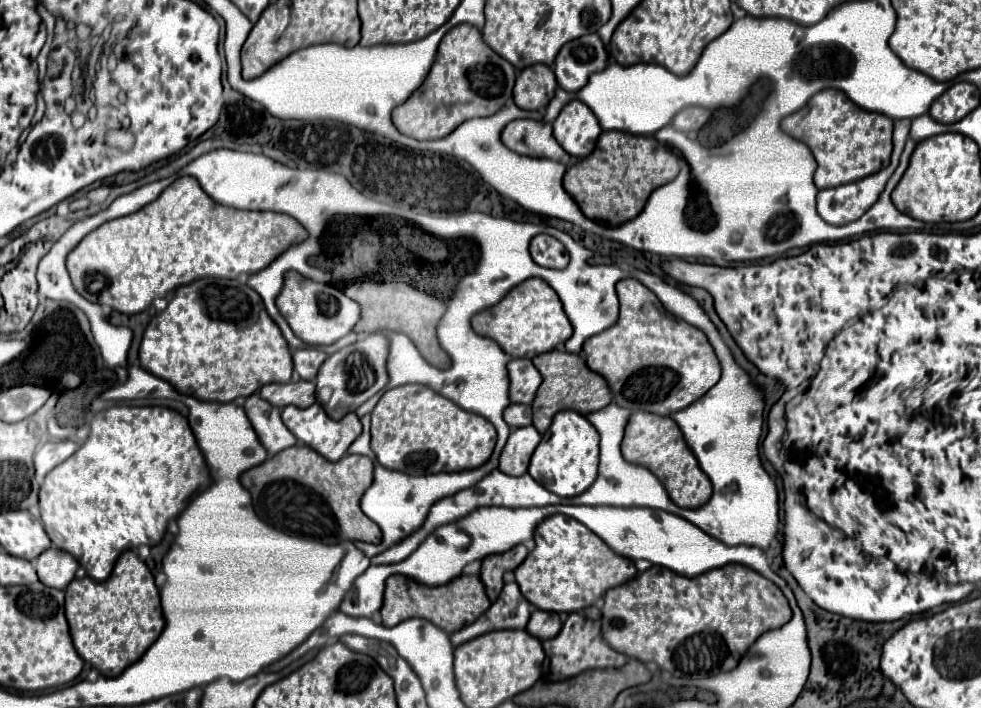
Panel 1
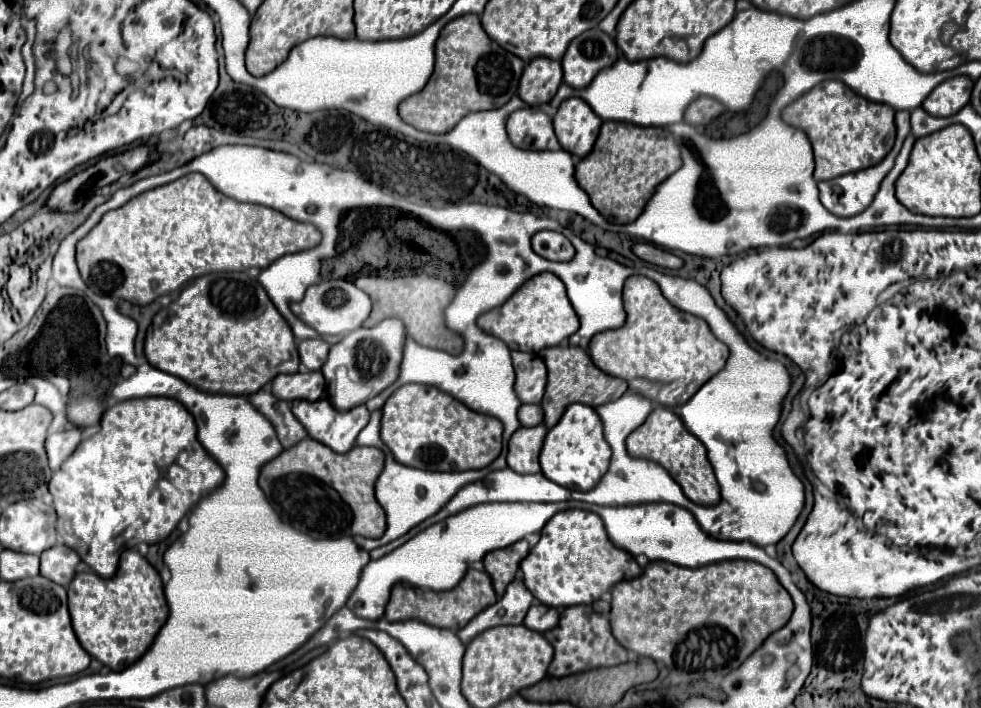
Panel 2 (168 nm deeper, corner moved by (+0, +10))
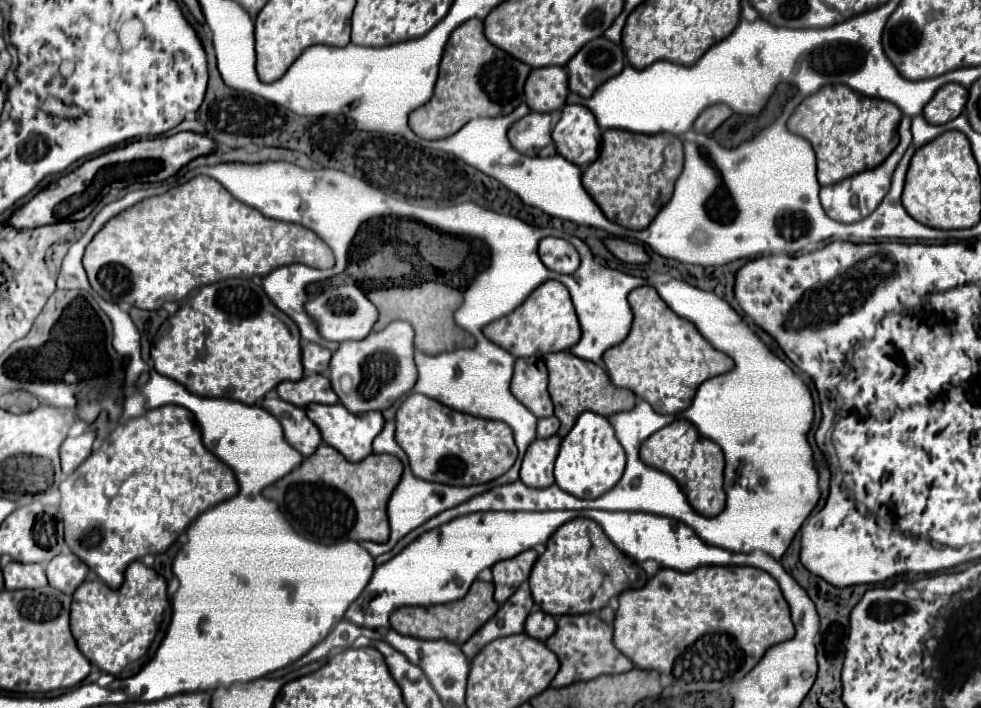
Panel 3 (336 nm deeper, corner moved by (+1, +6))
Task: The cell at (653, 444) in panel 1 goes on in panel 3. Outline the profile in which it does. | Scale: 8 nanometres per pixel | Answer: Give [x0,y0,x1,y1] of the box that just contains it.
[640,420,724,516]

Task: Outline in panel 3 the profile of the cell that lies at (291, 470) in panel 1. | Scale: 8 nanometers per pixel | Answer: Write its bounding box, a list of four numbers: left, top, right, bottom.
[264,444,402,544]

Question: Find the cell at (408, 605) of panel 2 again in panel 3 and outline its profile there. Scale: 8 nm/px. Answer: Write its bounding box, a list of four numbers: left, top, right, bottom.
[390,580,500,646]

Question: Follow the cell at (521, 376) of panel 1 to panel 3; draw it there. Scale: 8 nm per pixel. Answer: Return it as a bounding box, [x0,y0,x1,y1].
[510,358,554,420]

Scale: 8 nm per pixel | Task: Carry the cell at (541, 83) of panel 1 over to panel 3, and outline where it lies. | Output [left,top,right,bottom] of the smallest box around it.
[526,68,568,112]

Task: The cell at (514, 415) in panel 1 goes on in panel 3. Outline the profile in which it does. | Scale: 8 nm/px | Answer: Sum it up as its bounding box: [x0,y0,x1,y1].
[538,416,560,438]

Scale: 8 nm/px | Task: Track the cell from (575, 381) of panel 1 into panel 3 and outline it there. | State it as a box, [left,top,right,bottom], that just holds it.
[544,352,636,438]

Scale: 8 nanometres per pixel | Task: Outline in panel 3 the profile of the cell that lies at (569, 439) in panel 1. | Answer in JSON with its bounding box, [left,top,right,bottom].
[554,412,626,500]

